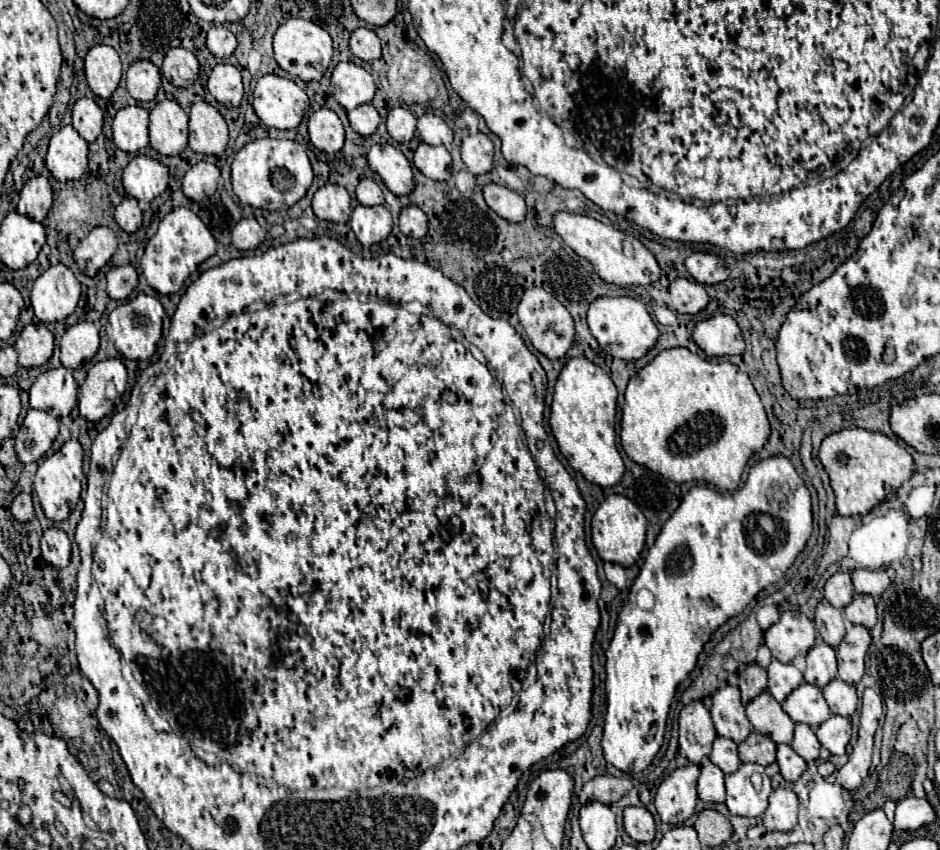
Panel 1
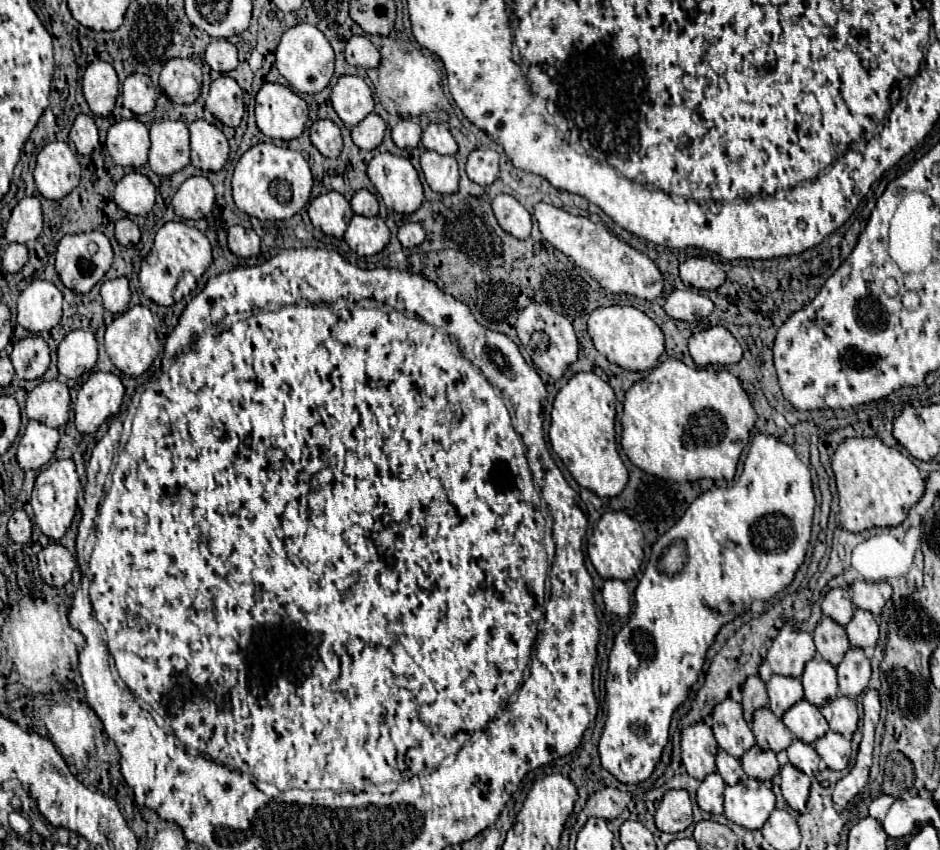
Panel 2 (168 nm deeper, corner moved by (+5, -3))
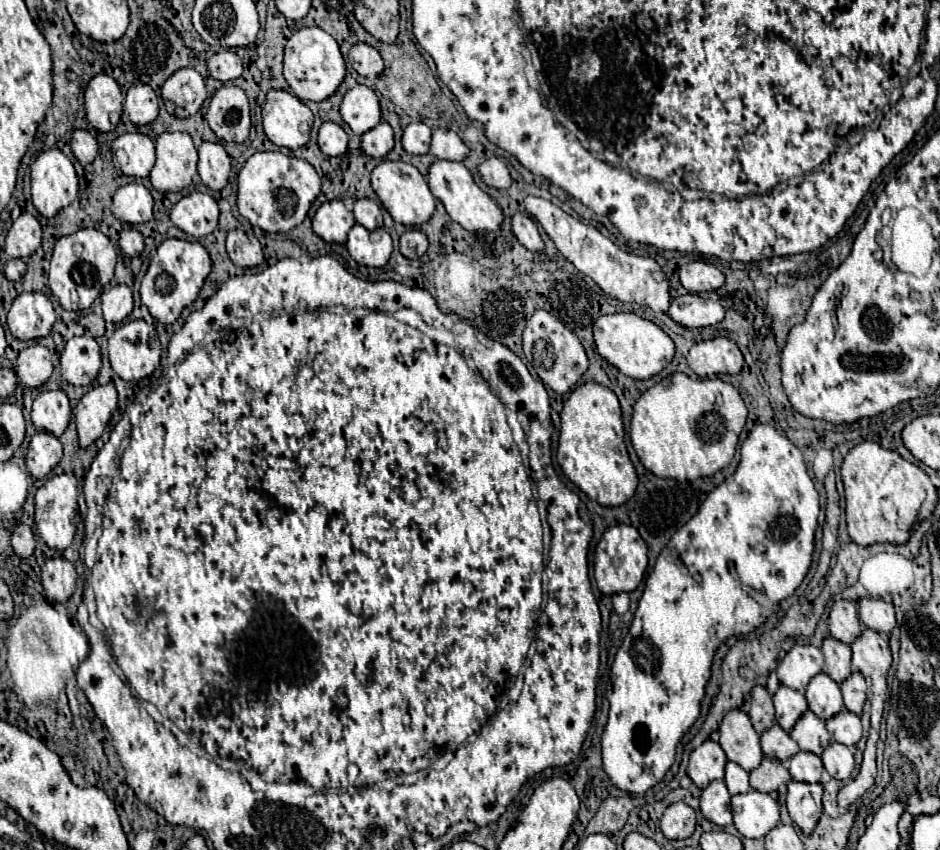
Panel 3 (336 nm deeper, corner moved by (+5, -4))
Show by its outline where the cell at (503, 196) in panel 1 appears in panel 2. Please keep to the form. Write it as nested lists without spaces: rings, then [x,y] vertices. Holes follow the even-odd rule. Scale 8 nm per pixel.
[[[498,195],[492,201],[492,211],[504,231],[518,239],[526,239],[532,229],[530,213],[512,197],[512,195]]]

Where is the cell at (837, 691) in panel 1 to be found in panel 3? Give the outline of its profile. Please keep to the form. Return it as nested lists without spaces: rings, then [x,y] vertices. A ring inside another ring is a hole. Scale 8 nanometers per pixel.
[[[842,710],[838,716],[826,722],[826,728],[834,742],[844,746],[856,746],[862,738],[862,724],[860,718],[848,710]]]

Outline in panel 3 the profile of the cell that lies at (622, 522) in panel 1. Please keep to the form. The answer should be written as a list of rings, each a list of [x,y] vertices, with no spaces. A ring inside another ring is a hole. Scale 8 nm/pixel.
[[[616,524],[612,528],[608,528],[602,536],[602,540],[596,546],[596,554],[594,554],[594,578],[596,578],[596,586],[602,594],[612,596],[612,594],[620,594],[620,592],[632,592],[638,588],[638,584],[644,578],[644,572],[648,568],[648,548],[646,542],[640,538],[638,530],[626,524]],[[618,558],[620,566],[614,566],[612,560]]]

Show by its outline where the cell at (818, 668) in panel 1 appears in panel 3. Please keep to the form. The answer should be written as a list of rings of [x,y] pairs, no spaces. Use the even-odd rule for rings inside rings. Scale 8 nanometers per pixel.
[[[824,672],[816,674],[810,680],[806,688],[806,700],[808,700],[810,710],[822,720],[828,720],[844,710],[840,686],[832,682],[832,678],[828,678],[828,674]]]

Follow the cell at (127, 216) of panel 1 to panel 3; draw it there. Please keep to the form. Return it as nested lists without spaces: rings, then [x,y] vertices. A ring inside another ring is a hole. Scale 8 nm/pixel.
[[[128,228],[120,234],[120,248],[124,254],[128,254],[130,258],[140,256],[140,252],[144,250],[144,236],[136,230],[136,228]]]

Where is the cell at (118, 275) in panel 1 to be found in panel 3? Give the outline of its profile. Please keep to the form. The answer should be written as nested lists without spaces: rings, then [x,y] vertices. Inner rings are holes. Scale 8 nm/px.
[[[116,284],[102,292],[102,312],[106,322],[120,324],[132,314],[132,308],[134,300],[132,300],[132,290],[128,286]]]

